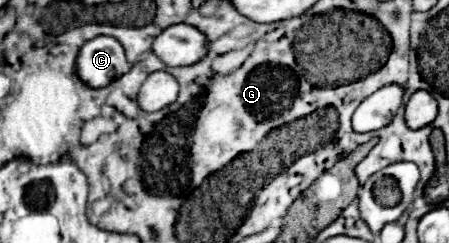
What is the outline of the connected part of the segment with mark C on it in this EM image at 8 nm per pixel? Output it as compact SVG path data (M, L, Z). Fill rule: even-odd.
M97 36L85 42L77 56L77 74L93 88L107 86L129 72L129 68L125 50L113 36Z

